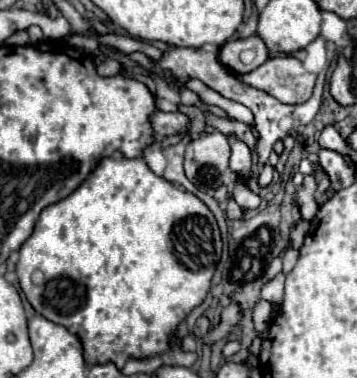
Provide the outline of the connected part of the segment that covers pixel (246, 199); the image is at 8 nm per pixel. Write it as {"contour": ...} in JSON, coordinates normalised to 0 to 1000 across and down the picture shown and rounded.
{"contour":[[[669,481],[669,487],[658,492],[653,524],[658,524],[658,534],[664,534],[681,556],[714,556],[714,550],[725,550],[725,540],[731,540],[731,524],[725,524],[720,513],[709,513],[681,481]]]}

